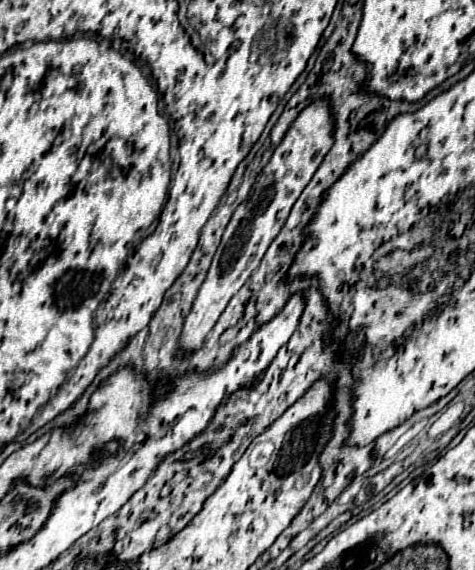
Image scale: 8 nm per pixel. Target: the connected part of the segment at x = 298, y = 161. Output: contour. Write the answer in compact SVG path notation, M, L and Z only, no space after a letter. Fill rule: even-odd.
M316 100L310 106L306 106L294 124L290 126L288 134L280 142L280 146L274 150L268 166L258 174L252 194L246 202L242 202L224 236L218 246L218 252L212 260L212 266L208 270L208 276L194 300L194 306L190 314L186 316L184 330L180 336L180 350L184 354L190 354L192 350L198 350L204 342L204 336L212 330L218 316L230 302L230 298L244 286L244 282L250 278L254 268L260 264L266 248L270 242L278 236L280 228L284 226L292 204L300 196L300 192L306 188L318 166L322 164L322 158L328 154L332 146L332 116L330 116L330 104L328 100Z

